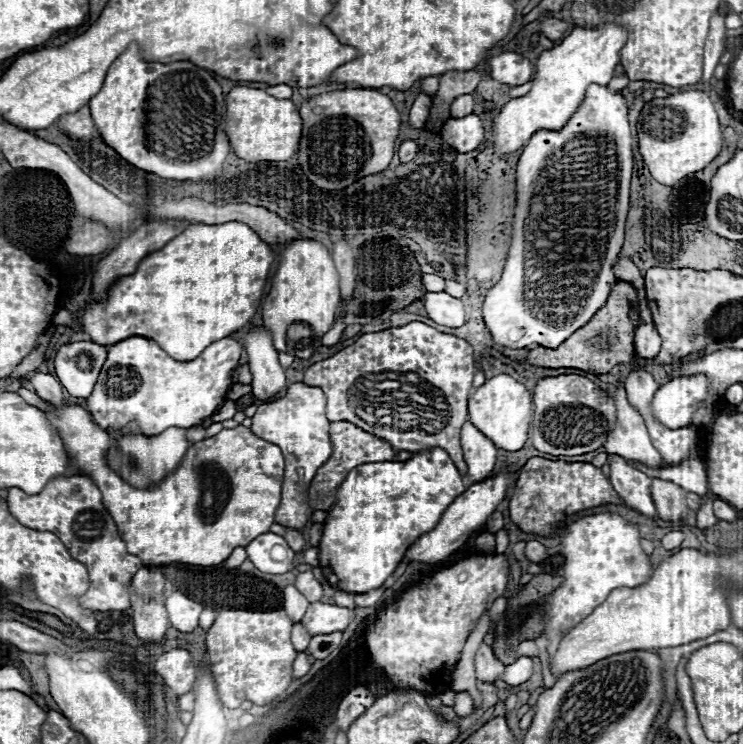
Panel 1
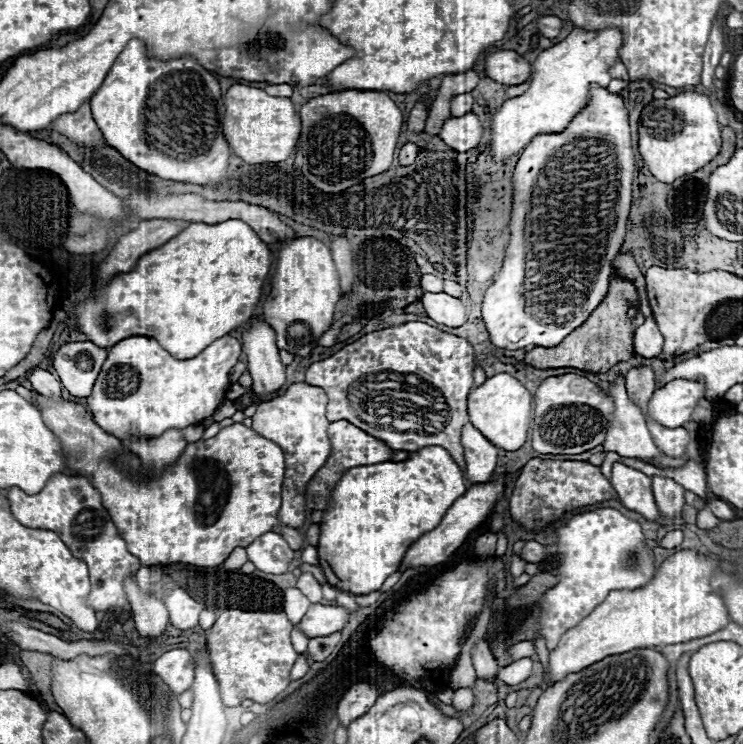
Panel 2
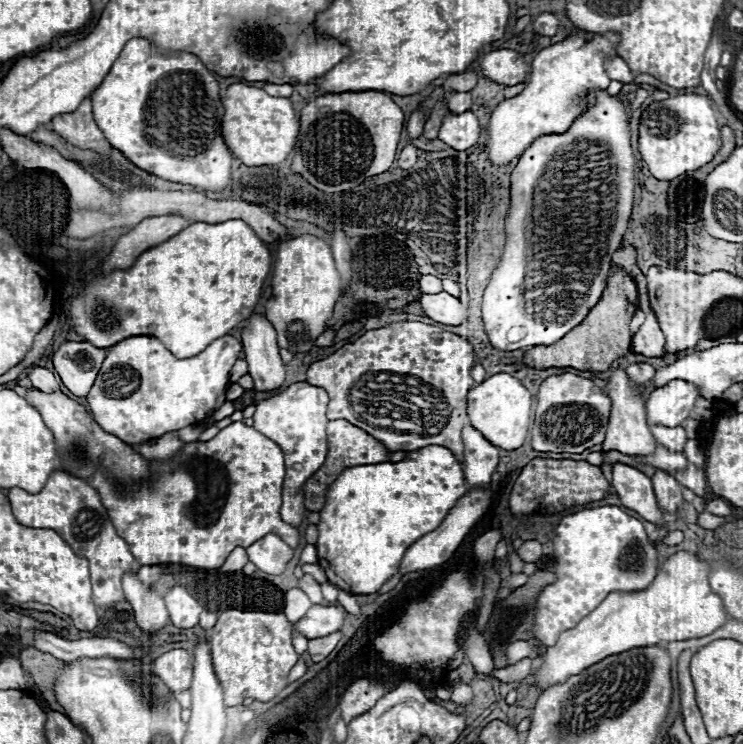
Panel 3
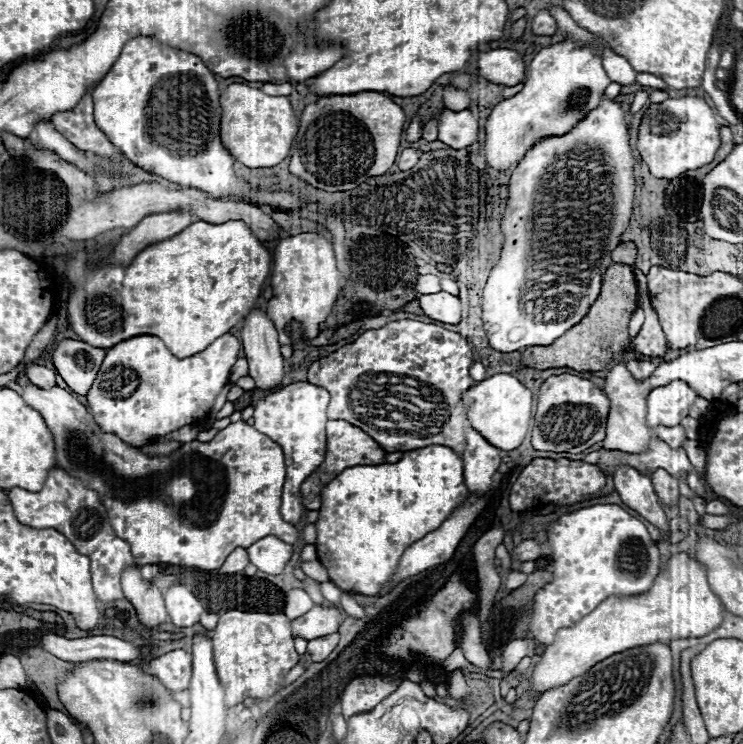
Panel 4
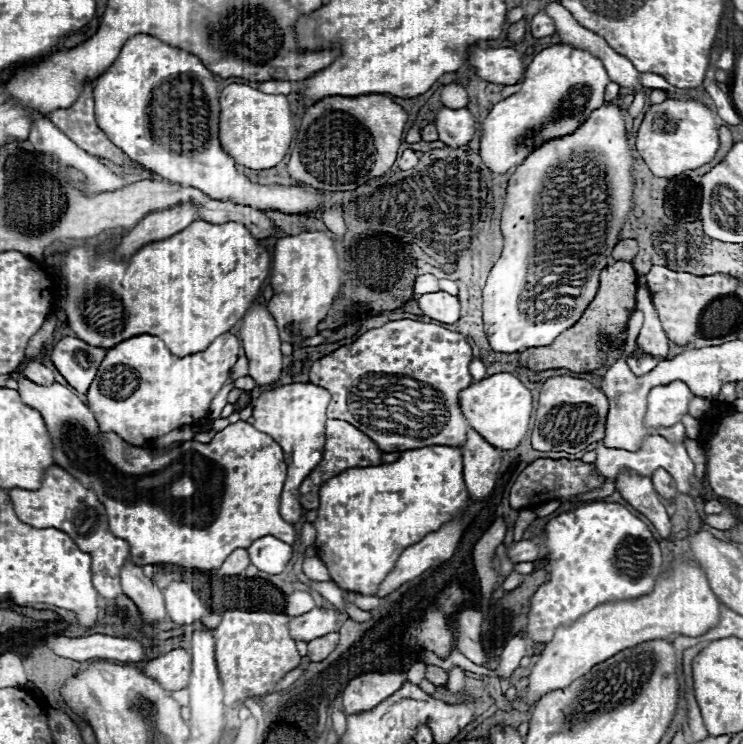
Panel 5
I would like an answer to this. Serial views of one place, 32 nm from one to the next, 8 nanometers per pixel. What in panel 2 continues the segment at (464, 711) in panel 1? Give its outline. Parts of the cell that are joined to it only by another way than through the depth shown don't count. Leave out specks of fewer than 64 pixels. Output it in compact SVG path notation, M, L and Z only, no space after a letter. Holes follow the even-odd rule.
M460 688L460 690L454 690L454 698L452 698L452 706L456 708L456 712L460 714L466 714L474 704L474 696L472 696L472 690L468 688Z

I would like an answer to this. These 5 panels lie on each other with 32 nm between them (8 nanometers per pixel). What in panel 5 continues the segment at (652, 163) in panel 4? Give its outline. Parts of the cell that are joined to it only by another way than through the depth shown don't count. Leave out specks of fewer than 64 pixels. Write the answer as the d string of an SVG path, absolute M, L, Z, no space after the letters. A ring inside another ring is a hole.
M696 98L688 100L664 100L662 104L652 104L644 114L636 136L636 150L648 164L654 176L674 178L690 168L700 168L708 164L718 150L718 126L714 122L712 110Z

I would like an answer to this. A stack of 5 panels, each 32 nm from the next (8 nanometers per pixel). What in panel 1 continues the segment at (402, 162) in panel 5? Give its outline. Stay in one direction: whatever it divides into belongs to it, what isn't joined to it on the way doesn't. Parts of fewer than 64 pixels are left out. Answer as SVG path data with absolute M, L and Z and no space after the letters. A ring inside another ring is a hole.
M404 140L404 142L400 144L400 148L398 148L398 156L400 156L402 162L414 160L416 154L418 154L418 146L416 146L414 140Z

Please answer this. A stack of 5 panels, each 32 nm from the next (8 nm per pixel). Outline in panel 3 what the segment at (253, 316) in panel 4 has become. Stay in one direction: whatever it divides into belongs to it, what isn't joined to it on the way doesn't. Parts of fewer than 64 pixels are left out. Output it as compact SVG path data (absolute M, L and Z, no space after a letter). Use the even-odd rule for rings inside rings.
M252 314L242 332L242 344L256 392L272 392L284 384L284 364L278 354L276 332L262 314Z

